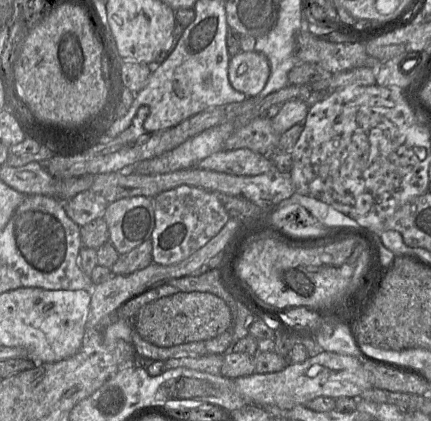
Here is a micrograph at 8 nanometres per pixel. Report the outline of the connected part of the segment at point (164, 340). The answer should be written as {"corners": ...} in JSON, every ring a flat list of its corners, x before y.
{"corners":[[178,292,143,306,134,318,134,331,157,347,184,346,213,339,231,325,232,316,224,300,207,292]]}

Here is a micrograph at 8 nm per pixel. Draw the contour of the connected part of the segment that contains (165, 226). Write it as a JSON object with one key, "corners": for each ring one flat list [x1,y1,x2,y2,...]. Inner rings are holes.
{"corners":[[182,185,160,193,153,201,152,262,160,265,172,265,187,259,216,236,230,218,215,193,202,188]]}

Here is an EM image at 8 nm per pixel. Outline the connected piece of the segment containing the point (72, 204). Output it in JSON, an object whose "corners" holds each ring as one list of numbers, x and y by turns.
{"corners":[[88,190,70,198,63,207,68,217,83,227,97,218,103,218,107,205,102,196]]}

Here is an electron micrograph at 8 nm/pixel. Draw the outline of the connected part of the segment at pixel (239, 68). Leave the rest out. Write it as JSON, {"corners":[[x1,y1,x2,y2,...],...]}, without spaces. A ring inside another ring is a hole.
{"corners":[[256,50,241,51,230,58,228,79,231,86,248,98,254,98,265,87,270,77,267,57]]}

